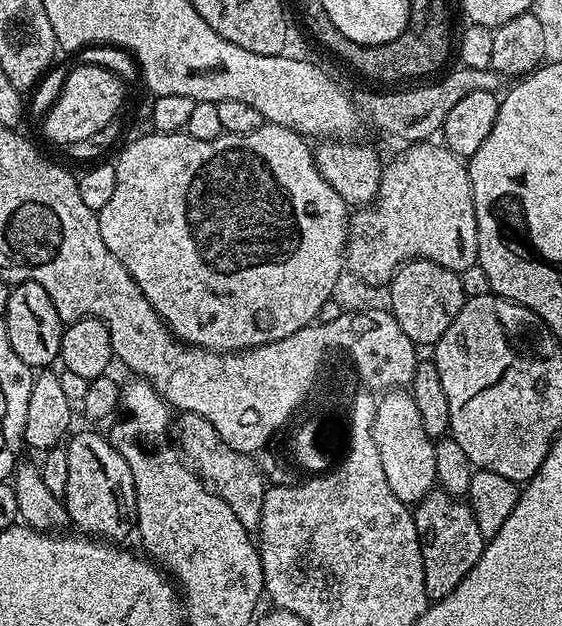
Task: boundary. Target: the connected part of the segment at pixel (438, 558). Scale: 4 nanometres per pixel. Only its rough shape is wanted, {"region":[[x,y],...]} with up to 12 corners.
{"region":[[440,488],[416,503],[427,596],[445,598],[487,540],[468,501]]}

